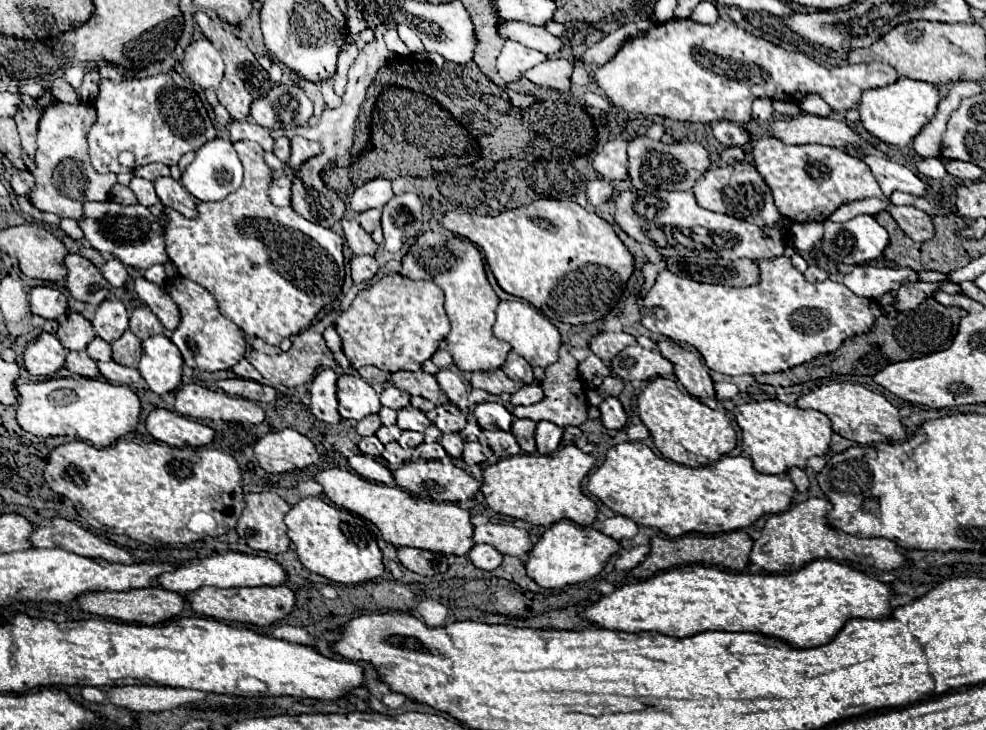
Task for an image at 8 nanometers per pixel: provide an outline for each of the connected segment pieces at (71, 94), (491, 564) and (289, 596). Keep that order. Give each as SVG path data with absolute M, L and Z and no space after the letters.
M56 78L56 80L52 82L50 90L52 90L52 94L54 94L60 102L68 102L68 104L78 104L78 102L82 102L80 96L78 96L78 92L76 92L76 88L72 88L64 78Z
M476 544L470 552L468 552L468 558L474 562L476 568L482 568L482 570L496 570L500 564L502 564L502 554L490 546L490 544Z
M280 584L280 588L212 588L212 586L204 586L204 588L200 588L200 592L186 592L184 600L200 616L216 618L220 622L270 626L272 622L276 622L292 612L294 592L284 584Z

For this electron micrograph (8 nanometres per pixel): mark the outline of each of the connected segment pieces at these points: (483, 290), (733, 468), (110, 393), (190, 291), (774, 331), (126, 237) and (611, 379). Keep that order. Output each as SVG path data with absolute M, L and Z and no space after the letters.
M424 232L402 258L400 274L412 280L432 280L444 290L444 308L452 324L452 330L446 338L448 352L462 372L488 372L504 366L504 360L512 348L508 342L498 340L492 332L500 300L486 278L482 254L470 240L454 234Z
M644 442L612 446L602 466L590 472L586 488L616 514L634 520L638 526L658 528L672 538L688 532L742 530L764 514L784 512L796 490L788 474L760 474L746 456L722 456L710 466L690 468L656 456Z
M74 376L22 382L18 384L18 392L20 402L16 408L16 420L22 430L40 438L70 436L98 448L106 448L138 426L140 400L128 386L122 384Z
M178 278L174 282L168 282L166 290L168 290L170 298L178 304L180 314L182 314L180 326L172 332L170 340L180 348L184 362L190 368L198 368L204 372L218 372L218 370L232 368L234 364L238 364L244 358L246 340L244 340L242 330L220 314L216 300L212 298L212 294L206 288L198 286L196 282L192 282L188 278Z
M786 256L774 260L760 260L760 284L750 288L694 282L664 270L658 274L654 286L642 298L640 306L642 324L650 332L694 346L704 356L710 370L730 376L782 372L792 366L804 364L820 354L836 352L846 338L868 332L874 324L876 312L878 308L872 300L860 300L860 296L848 292L844 284L832 280L816 284L808 282L804 274L800 274Z
M112 200L108 202L86 202L84 220L78 222L84 230L84 238L100 252L116 256L124 266L146 270L152 264L166 264L168 256L164 250L164 230L158 224L158 218L150 214L146 206L122 206Z
M608 376L604 378L602 386L598 386L598 392L602 392L602 396L620 396L624 390L624 380L620 380L618 376Z

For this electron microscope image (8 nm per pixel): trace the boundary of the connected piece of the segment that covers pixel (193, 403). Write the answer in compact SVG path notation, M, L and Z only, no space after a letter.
M184 384L176 390L174 408L182 416L200 420L224 420L224 422L264 422L264 410L246 398L228 396L204 388L200 384Z

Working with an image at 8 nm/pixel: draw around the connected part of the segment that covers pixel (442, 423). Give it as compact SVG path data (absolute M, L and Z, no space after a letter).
M436 406L434 410L426 412L426 416L438 426L440 432L460 432L466 424L464 414L454 406Z

